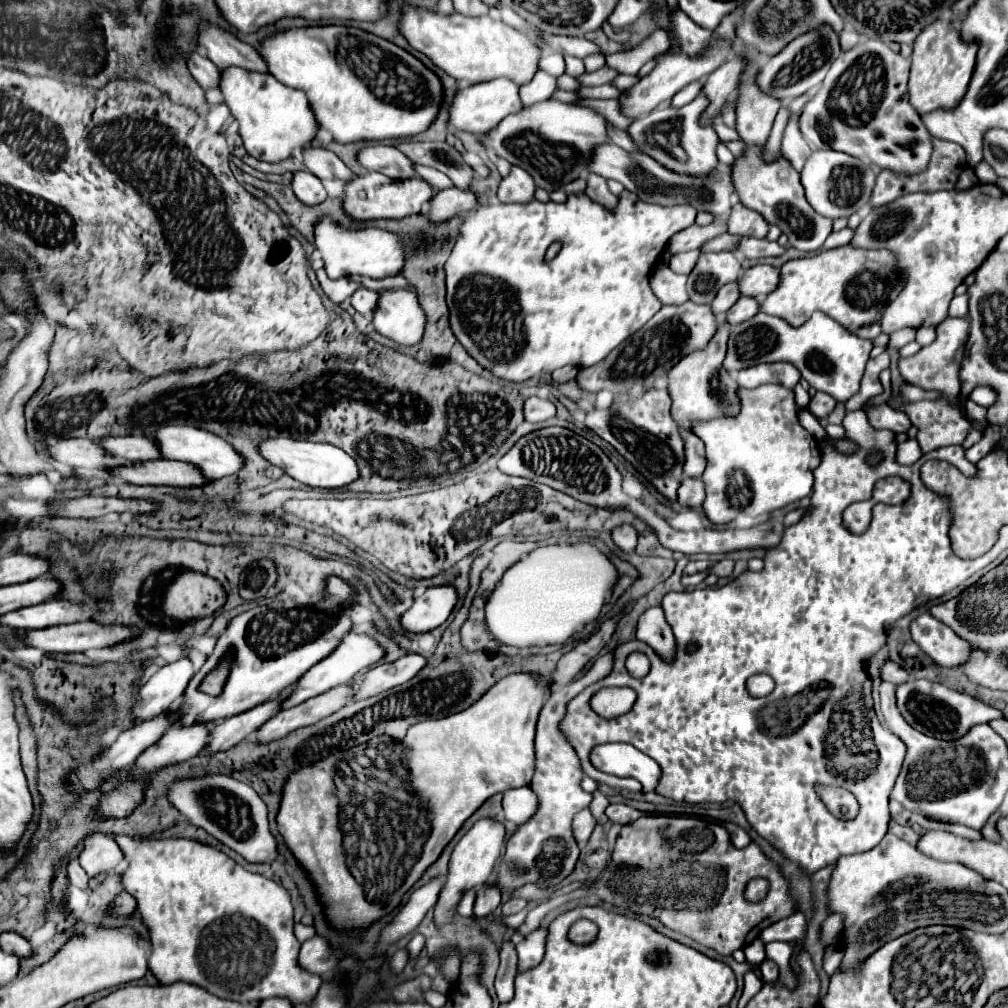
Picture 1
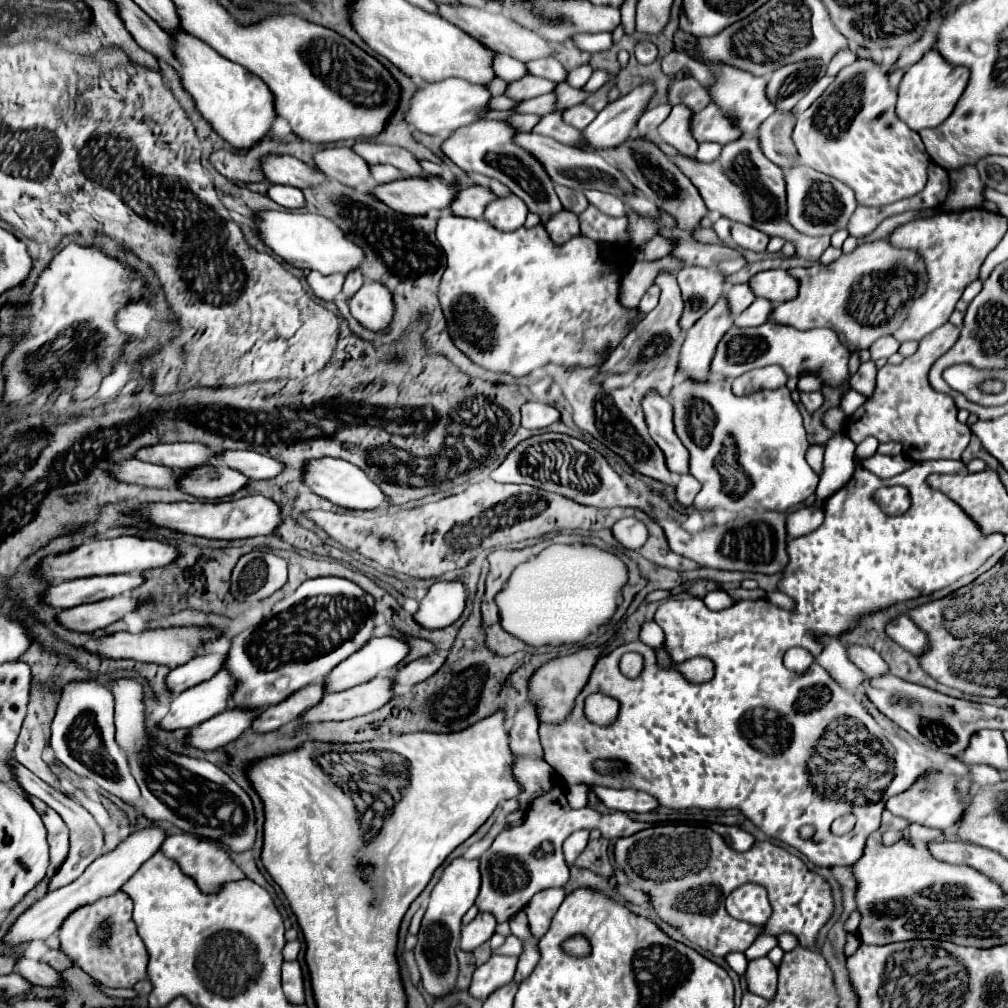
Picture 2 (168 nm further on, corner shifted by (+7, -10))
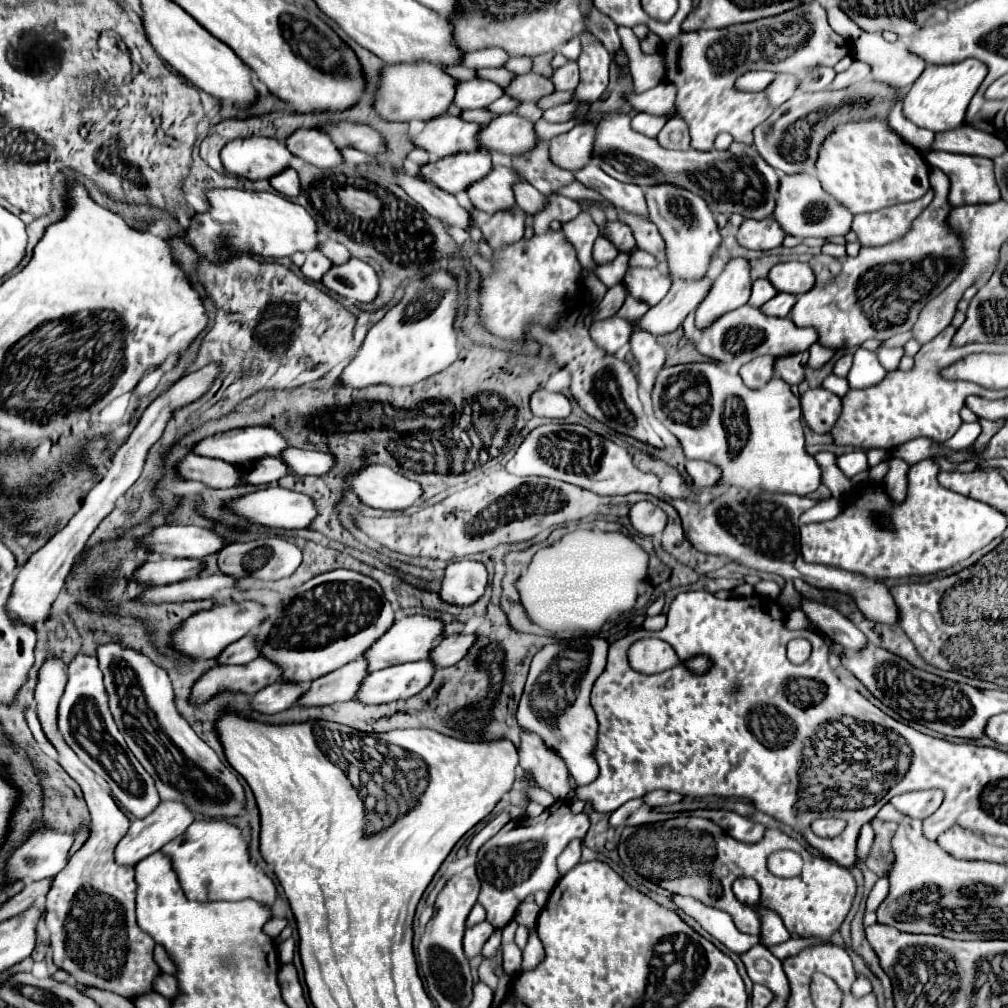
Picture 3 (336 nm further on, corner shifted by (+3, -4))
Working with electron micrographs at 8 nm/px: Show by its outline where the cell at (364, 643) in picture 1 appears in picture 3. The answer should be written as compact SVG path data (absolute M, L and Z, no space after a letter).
M413 615L413 617L405 617L405 619L399 619L393 623L393 627L383 635L379 637L371 649L365 651L365 661L367 661L367 671L379 671L379 669L385 669L385 667L393 667L393 665L401 665L401 663L407 663L407 661L421 661L421 659L427 659L429 657L429 651L433 645L437 645L439 637L441 637L441 631L443 631L443 625L441 621L437 619L431 619L431 617L421 617L421 615Z

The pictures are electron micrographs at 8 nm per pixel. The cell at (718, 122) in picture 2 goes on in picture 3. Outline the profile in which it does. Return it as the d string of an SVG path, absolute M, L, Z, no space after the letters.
M811 1L775 17L731 25L731 29L683 33L677 37L677 41L671 41L663 47L665 69L667 79L681 89L681 103L687 105L691 147L697 151L711 151L719 133L729 133L735 141L747 145L753 143L753 129L765 121L773 109L767 105L761 93L743 93L733 89L733 81L741 73L751 69L801 73L801 69L811 69L813 65L833 67L851 51L851 45L845 37L855 41L859 35L861 29L853 25L853 21L849 21L847 14L839 7L827 12L819 5L819 1Z

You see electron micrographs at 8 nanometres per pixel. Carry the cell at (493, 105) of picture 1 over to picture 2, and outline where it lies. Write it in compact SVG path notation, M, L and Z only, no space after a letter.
M445 79L441 83L427 83L417 87L415 91L411 105L407 109L407 123L417 131L445 137L455 129L477 121L479 115L487 109L489 97L491 93L487 91L487 87L473 85L465 79Z

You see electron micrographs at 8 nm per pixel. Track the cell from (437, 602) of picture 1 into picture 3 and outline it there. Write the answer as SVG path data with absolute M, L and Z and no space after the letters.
M457 561L449 563L445 577L441 581L439 597L447 605L467 607L473 605L485 591L487 569L477 561Z

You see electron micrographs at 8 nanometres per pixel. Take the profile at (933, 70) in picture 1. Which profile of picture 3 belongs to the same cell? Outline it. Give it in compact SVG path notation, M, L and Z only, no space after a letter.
M965 59L949 65L927 65L921 77L917 77L917 81L909 87L909 91L903 97L903 115L911 123L933 133L961 127L967 105L981 81L985 79L985 73L985 63L977 59Z

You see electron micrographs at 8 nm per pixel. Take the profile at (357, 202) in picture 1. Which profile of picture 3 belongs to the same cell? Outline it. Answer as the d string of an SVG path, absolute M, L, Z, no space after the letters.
M479 149L477 153L457 153L453 157L429 161L417 171L417 177L457 195L471 183L483 179L491 167L491 153L487 149Z

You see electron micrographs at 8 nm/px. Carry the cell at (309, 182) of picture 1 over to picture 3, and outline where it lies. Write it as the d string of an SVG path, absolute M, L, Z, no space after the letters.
M295 169L279 173L269 181L271 181L271 187L285 197L297 197L301 193L301 183L299 183L299 177L297 177Z

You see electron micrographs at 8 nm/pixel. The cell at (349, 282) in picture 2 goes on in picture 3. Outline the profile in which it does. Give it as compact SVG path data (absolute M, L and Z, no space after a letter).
M331 239L323 241L319 251L325 253L335 265L343 265L343 263L347 263L347 261L351 259L351 253L345 249L345 245L341 245L341 243L337 243L337 241L331 241Z

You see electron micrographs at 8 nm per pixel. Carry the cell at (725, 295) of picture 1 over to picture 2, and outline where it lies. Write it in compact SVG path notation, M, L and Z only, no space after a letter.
M735 285L729 293L727 293L727 301L731 305L731 313L733 315L739 315L741 311L745 311L757 297L753 295L751 287L749 285Z

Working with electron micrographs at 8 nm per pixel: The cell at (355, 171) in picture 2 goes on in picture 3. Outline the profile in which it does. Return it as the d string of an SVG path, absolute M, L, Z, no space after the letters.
M297 129L285 143L293 155L319 169L333 169L345 161L331 137L315 129Z

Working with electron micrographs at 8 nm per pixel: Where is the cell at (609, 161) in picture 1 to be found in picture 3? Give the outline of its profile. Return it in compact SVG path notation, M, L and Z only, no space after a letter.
M517 113L501 115L481 131L481 145L503 155L525 155L535 149L539 141L541 139L535 133L533 123Z

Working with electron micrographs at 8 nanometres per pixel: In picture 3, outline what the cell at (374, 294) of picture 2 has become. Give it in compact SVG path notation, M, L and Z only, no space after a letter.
M355 257L341 267L333 265L333 269L323 277L323 283L341 297L353 299L357 303L371 303L379 295L377 273L373 267Z

